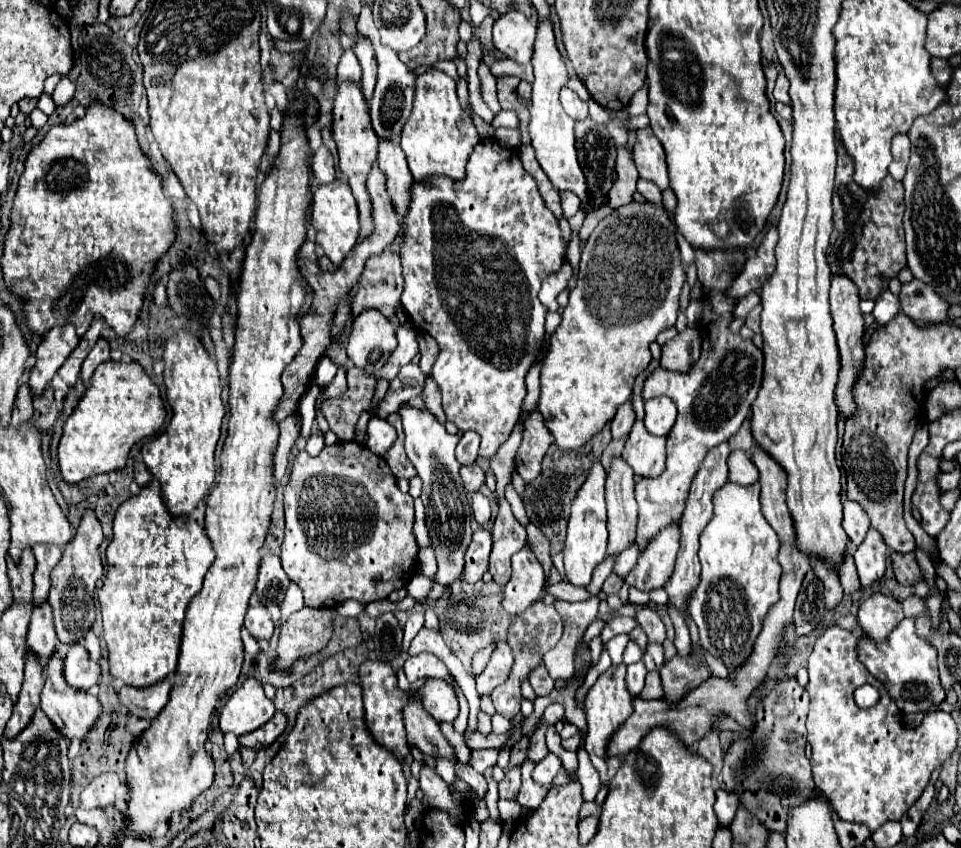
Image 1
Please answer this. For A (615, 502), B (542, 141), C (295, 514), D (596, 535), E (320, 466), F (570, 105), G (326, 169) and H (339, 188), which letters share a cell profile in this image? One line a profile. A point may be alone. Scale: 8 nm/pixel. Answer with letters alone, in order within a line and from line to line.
A
B
C E
D
F
G
H

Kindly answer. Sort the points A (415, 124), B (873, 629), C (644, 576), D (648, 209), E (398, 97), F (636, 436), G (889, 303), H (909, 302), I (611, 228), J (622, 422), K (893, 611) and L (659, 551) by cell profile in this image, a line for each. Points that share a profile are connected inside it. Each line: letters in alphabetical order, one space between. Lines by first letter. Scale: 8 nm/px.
A
B K
C L
D I
E
F
G
H
J

